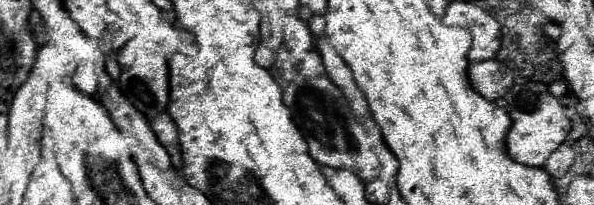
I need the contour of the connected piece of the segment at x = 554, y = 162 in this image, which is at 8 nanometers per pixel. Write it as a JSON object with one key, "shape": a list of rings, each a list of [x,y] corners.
{"shape":[[[564,142],[556,152],[550,154],[548,162],[546,162],[546,170],[554,176],[554,178],[560,178],[564,176],[574,164],[574,150],[568,142]]]}

